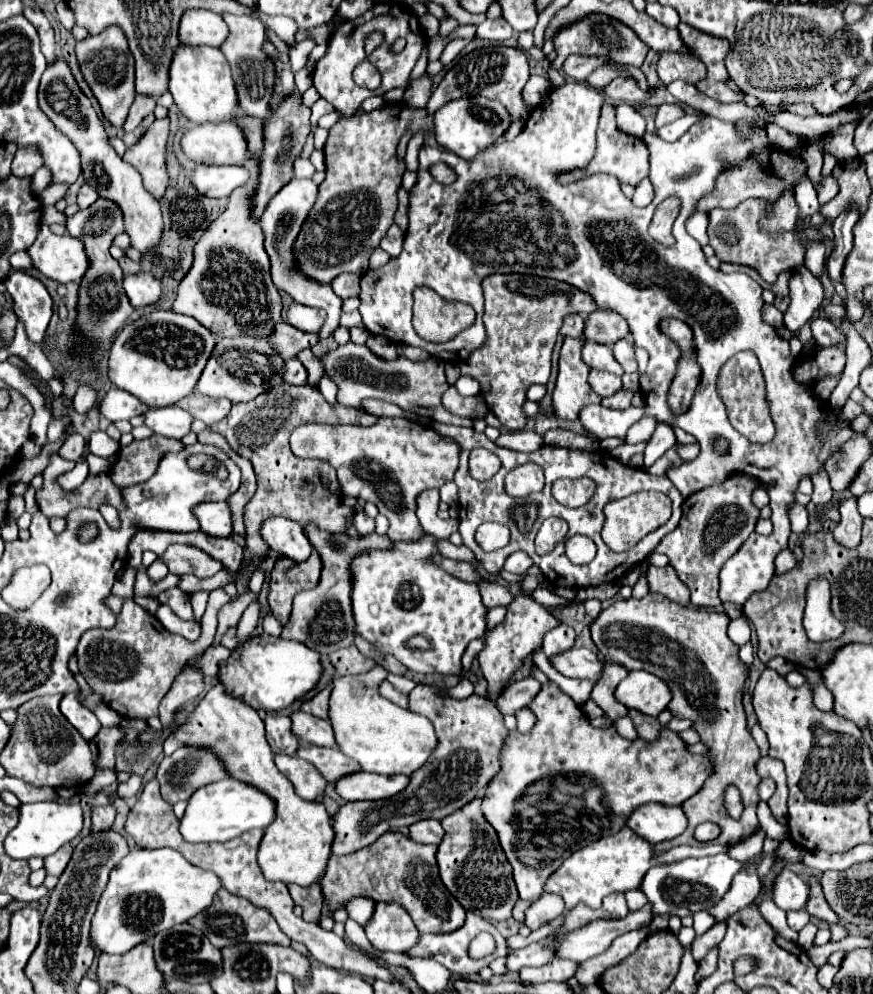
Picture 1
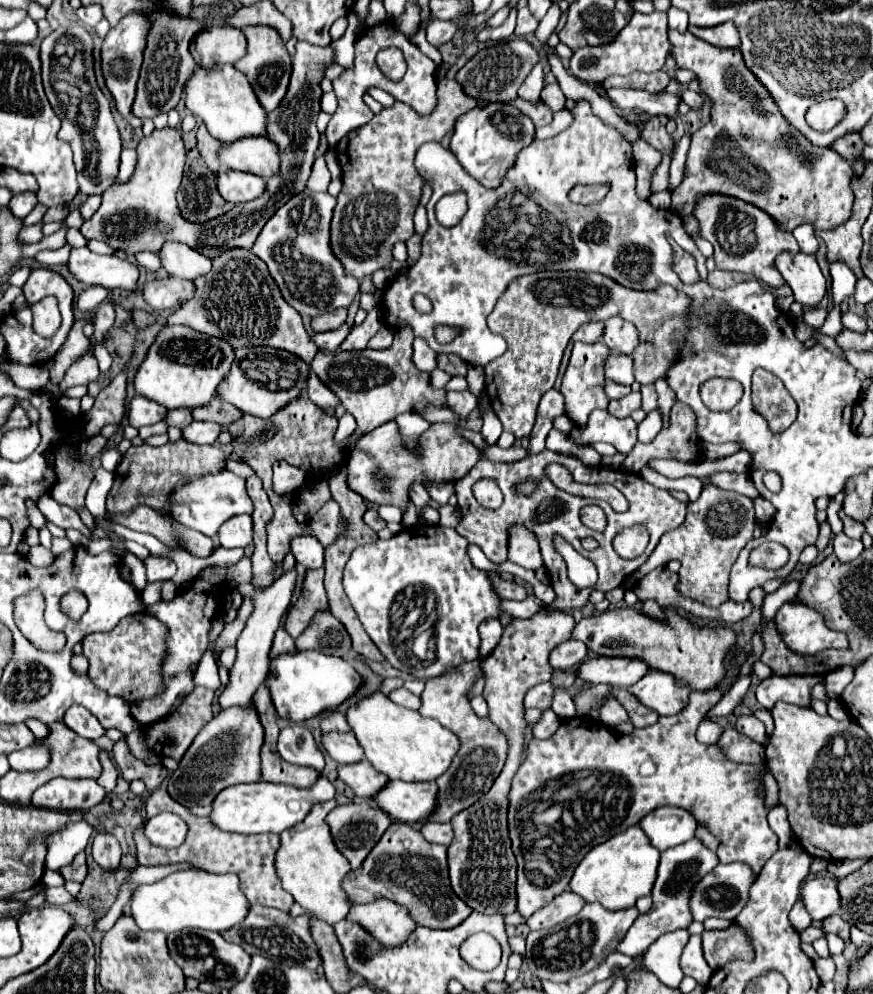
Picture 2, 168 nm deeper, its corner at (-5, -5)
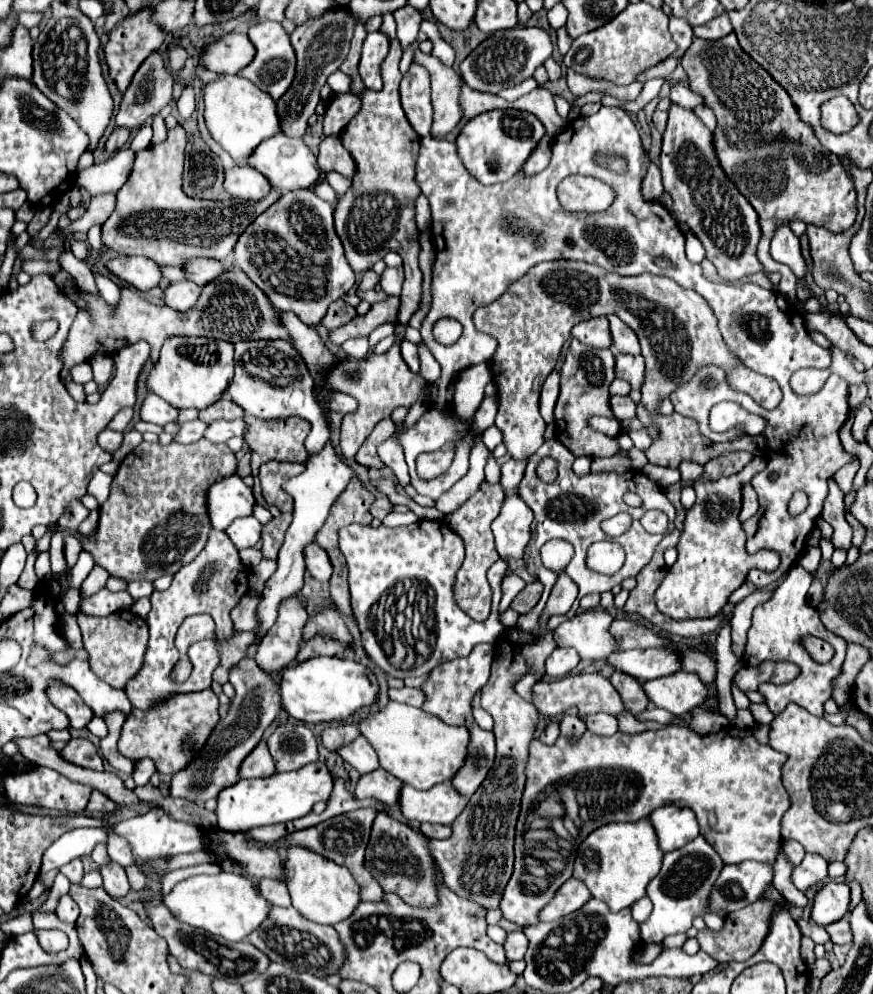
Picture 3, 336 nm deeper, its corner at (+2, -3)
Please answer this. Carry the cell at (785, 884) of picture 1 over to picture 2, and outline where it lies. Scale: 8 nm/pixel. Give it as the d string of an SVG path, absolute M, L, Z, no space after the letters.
M814 877L806 881L800 889L800 895L814 921L824 921L840 909L840 895L836 879L832 877Z

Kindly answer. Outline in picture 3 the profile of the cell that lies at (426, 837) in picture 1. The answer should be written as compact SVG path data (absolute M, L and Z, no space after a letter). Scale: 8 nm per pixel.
M421 823L419 825L421 833L429 839L445 839L451 835L451 827L449 825L437 825L437 823Z

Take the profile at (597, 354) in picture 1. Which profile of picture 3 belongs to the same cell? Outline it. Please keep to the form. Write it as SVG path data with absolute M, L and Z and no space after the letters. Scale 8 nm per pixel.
M617 355L615 357L615 377L627 381L633 389L639 389L643 371L645 371L645 363L641 355Z

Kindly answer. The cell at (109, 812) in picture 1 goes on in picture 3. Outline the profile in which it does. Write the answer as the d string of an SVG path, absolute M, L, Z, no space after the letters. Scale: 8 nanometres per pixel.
M109 861L105 867L101 867L103 887L113 897L123 897L129 891L129 881L125 875L125 869L117 861Z

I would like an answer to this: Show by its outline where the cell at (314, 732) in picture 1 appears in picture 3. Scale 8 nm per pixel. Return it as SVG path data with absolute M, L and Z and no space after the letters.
M359 735L355 741L351 743L343 743L337 749L337 755L349 763L351 767L355 767L359 773L369 773L373 769L377 769L377 755L373 751L373 747L367 743L367 739L363 735Z

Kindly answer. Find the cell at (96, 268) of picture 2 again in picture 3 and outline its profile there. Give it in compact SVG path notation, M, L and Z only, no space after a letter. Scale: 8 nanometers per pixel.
M115 257L109 259L105 265L113 275L117 275L127 285L139 291L147 291L155 287L161 279L157 263L147 257Z

